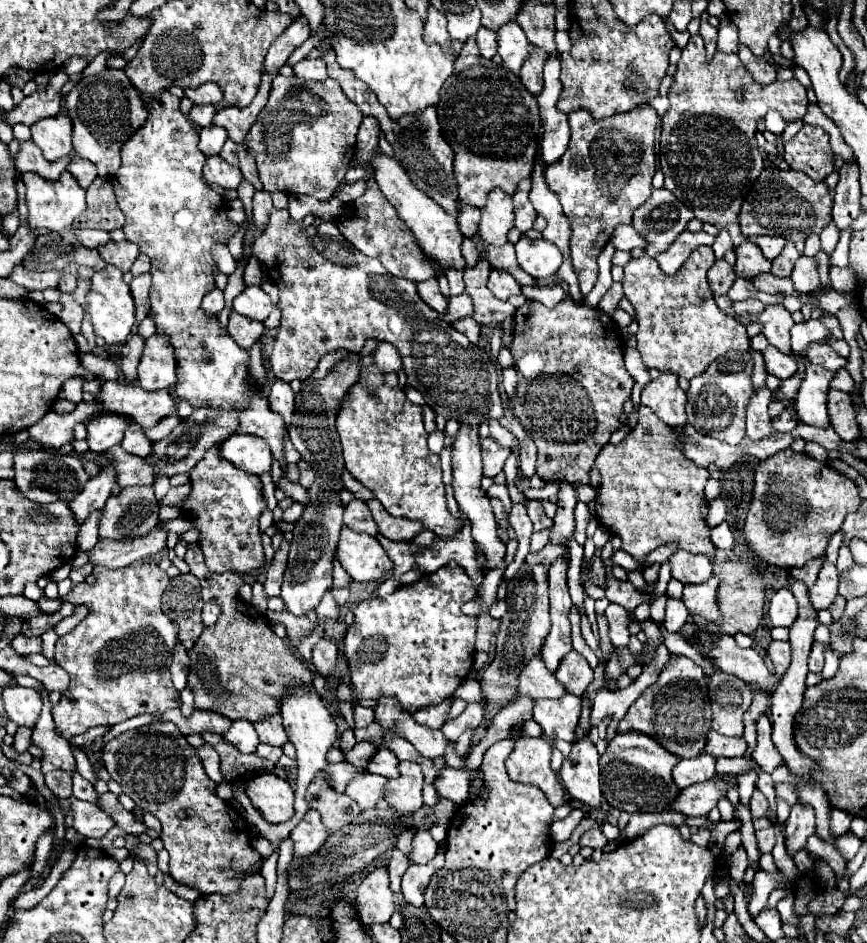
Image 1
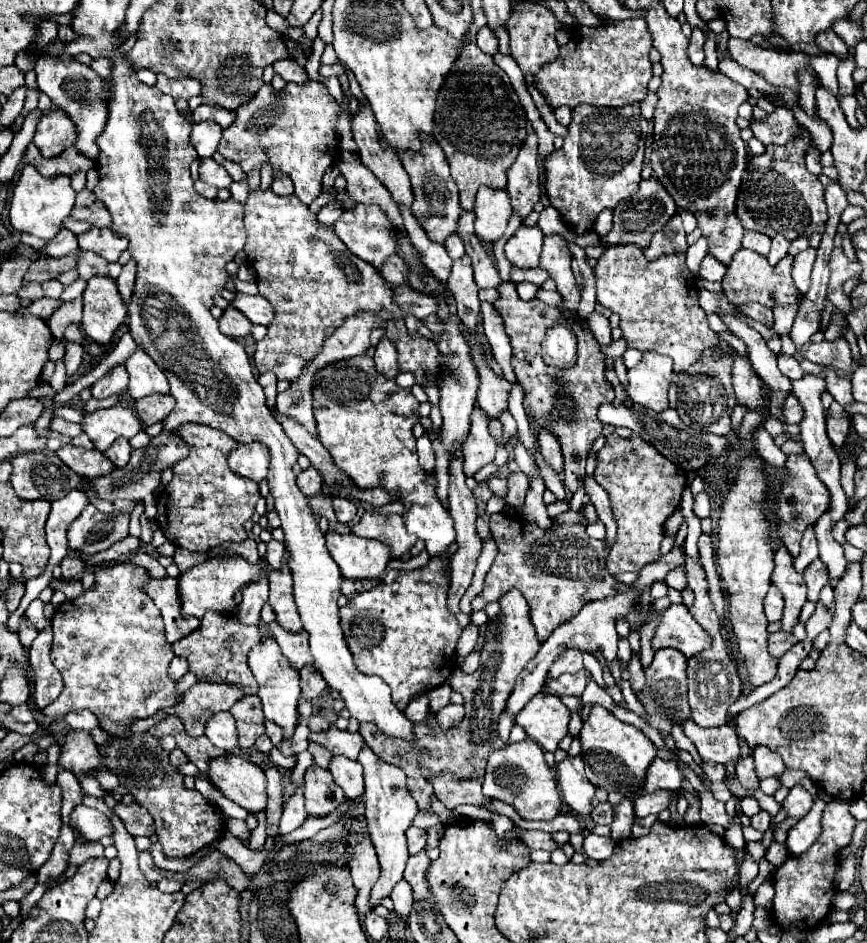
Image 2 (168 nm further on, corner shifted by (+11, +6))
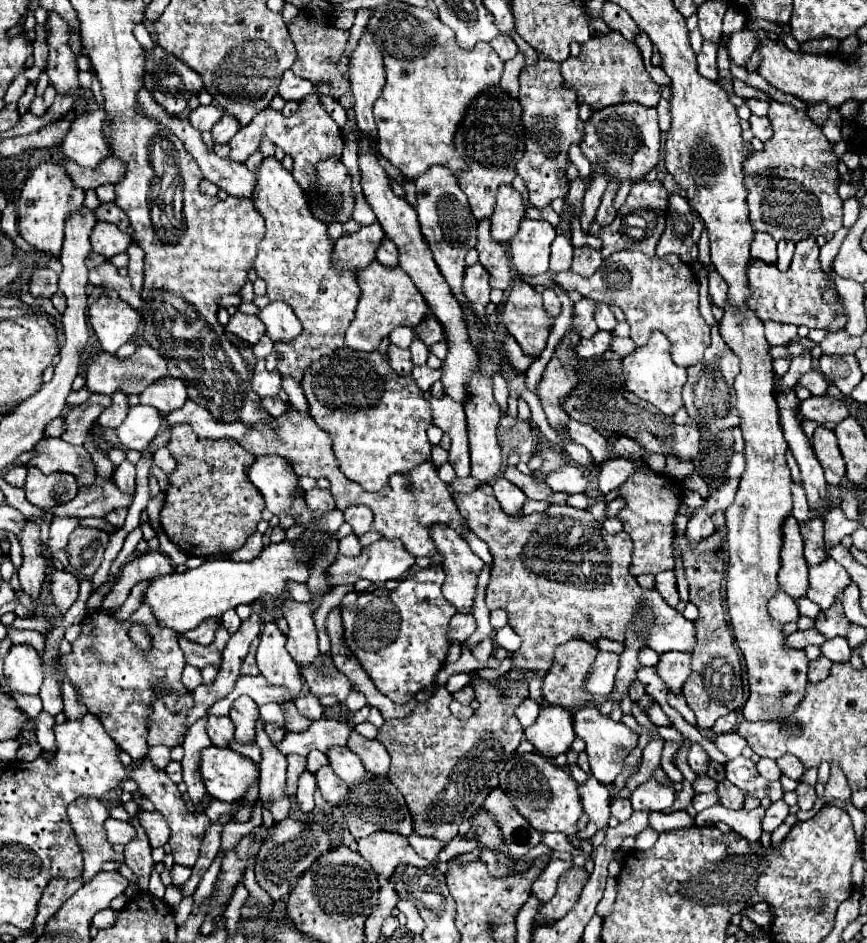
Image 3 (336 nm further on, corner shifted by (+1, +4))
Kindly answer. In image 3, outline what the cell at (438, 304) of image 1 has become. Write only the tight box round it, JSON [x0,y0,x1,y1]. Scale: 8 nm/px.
[376,237,398,267]

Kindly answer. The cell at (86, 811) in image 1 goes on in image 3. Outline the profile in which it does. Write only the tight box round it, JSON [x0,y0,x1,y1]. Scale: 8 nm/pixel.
[104,817,136,845]

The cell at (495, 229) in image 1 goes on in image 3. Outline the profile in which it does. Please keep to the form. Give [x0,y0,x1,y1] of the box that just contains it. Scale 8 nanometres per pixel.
[490,185,524,243]

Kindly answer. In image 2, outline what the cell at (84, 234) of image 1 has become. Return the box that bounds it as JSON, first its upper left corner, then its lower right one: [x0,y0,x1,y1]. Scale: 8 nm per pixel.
[40,227,80,257]

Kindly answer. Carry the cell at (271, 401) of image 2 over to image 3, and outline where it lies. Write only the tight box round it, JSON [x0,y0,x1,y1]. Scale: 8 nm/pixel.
[252,367,280,397]

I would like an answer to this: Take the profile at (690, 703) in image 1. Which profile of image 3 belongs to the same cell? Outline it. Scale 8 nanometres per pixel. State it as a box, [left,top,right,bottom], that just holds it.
[656,651,690,693]

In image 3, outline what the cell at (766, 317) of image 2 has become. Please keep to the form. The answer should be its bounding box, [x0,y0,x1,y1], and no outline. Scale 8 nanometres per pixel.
[764,321,798,345]

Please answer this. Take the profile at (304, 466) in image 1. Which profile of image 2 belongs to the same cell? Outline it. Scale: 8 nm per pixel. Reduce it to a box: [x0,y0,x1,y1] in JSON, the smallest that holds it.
[296,467,322,497]

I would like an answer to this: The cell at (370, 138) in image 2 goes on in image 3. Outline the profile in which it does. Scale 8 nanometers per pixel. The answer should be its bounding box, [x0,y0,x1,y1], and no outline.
[348,29,384,139]

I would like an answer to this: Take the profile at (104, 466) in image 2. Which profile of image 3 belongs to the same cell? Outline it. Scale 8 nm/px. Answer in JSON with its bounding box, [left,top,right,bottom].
[28,437,96,485]

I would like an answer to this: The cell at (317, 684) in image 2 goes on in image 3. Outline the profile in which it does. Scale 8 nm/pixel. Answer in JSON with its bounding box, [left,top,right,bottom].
[296,693,322,721]

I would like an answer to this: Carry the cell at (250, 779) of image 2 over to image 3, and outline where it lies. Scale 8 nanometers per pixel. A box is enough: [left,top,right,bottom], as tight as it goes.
[200,745,258,801]

